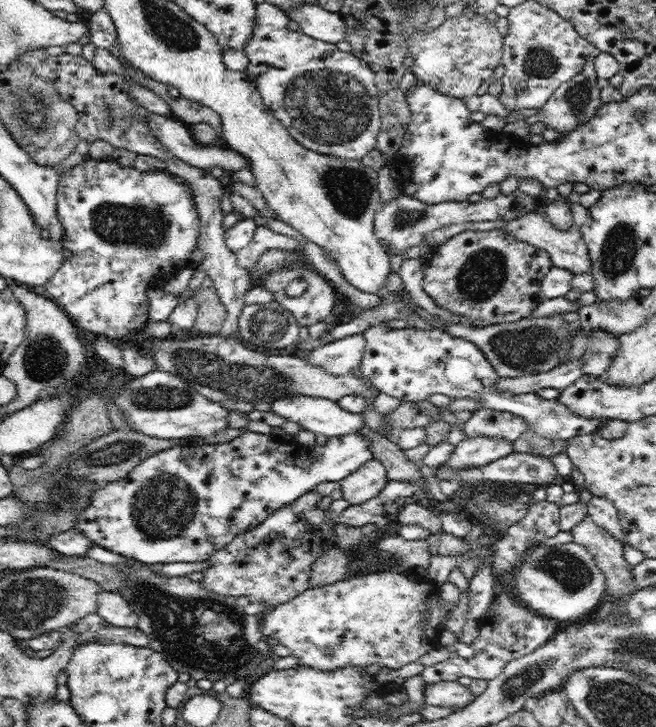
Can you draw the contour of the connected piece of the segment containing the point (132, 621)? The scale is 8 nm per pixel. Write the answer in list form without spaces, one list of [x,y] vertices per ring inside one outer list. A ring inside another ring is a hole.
[[[102,589],[97,596],[97,614],[109,625],[137,627],[138,616],[119,591]]]

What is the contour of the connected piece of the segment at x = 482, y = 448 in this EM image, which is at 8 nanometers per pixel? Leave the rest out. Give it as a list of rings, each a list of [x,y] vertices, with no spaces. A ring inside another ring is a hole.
[[[466,437],[454,448],[452,456],[440,467],[448,470],[466,470],[470,466],[482,468],[513,452],[513,444],[504,439]]]

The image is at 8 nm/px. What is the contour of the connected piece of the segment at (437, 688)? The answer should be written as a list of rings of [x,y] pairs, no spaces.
[[[446,680],[438,684],[426,685],[424,690],[424,701],[430,705],[452,706],[456,710],[464,708],[470,704],[474,696],[467,686],[458,683],[457,680]]]

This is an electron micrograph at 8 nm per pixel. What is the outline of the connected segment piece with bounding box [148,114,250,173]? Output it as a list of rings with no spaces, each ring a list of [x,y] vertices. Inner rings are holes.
[[[151,114],[148,125],[179,162],[206,170],[221,168],[225,173],[250,169],[246,157],[228,147],[200,143],[193,137],[190,127],[173,116]]]

